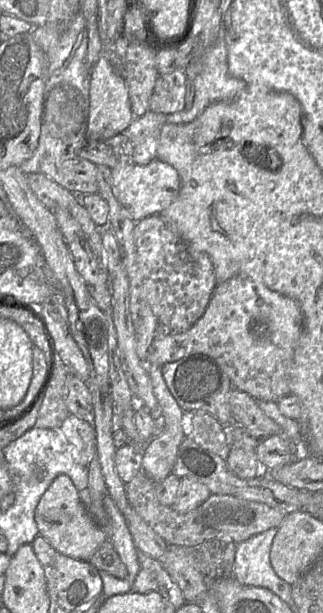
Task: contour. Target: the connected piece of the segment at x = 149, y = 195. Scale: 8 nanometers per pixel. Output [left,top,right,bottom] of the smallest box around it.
[111,159,180,222]

